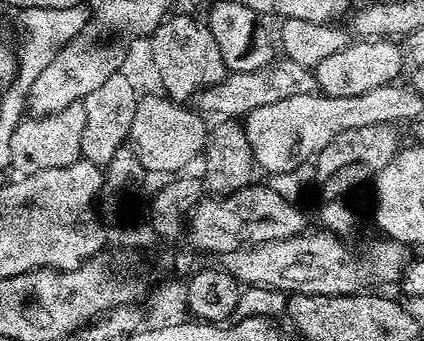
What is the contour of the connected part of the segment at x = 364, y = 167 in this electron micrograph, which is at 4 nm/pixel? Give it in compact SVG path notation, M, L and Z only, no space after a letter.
M393 123L348 129L338 133L338 136L319 152L314 160L316 167L314 173L312 172L312 179L325 200L320 215L323 228L339 237L346 236L345 234L353 229L356 217L348 211L345 201L341 198L354 190L357 185L366 181L371 182L386 165L392 163L393 157L400 149L398 144L400 135L397 130L399 128Z

